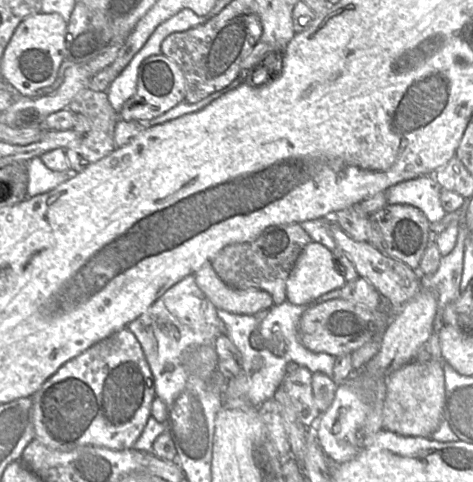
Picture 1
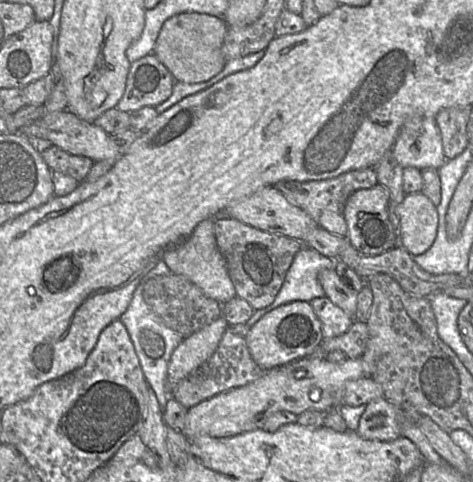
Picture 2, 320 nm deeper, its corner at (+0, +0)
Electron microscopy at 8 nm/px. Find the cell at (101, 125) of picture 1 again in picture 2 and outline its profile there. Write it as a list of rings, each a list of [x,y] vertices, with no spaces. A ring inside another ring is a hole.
[[[53,144],[40,155],[51,171],[62,172],[79,183],[86,179],[94,164],[94,161],[86,156],[73,155]]]

